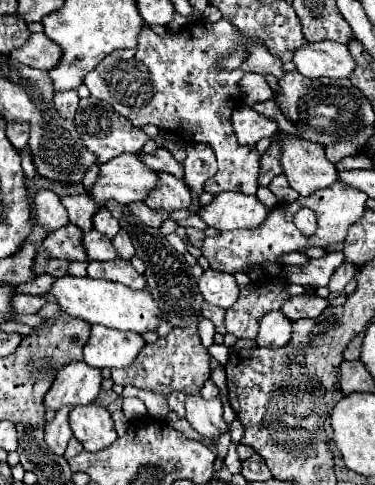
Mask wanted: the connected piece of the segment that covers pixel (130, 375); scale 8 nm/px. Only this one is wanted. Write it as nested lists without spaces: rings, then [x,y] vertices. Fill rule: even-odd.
[[[177,329],[165,337],[159,337],[155,343],[147,343],[129,367],[113,369],[111,373],[113,381],[123,387],[133,385],[169,397],[173,391],[183,391],[187,395],[199,393],[203,383],[209,379],[211,369],[209,369],[209,353],[203,349],[197,329]]]

